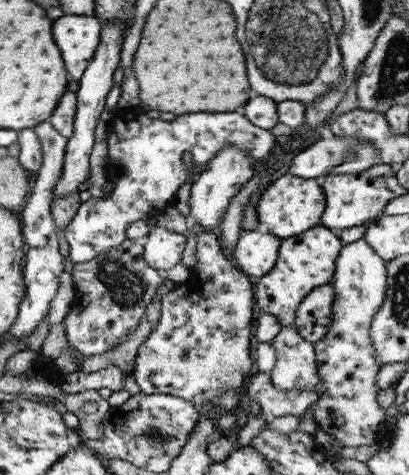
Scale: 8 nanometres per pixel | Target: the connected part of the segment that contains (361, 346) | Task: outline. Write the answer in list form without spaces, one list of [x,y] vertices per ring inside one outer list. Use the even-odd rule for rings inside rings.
[[[363,237],[355,242],[347,243],[337,258],[336,276],[332,280],[334,290],[336,290],[332,325],[330,325],[330,330],[322,340],[313,343],[318,376],[325,386],[325,391],[312,405],[312,416],[318,426],[317,428],[335,438],[344,447],[382,444],[391,437],[390,426],[384,415],[386,409],[380,408],[377,403],[378,384],[376,384],[376,376],[382,370],[383,360],[375,351],[371,339],[371,324],[373,324],[376,313],[380,311],[387,297],[387,273],[388,264],[386,260],[378,256],[377,251]]]

